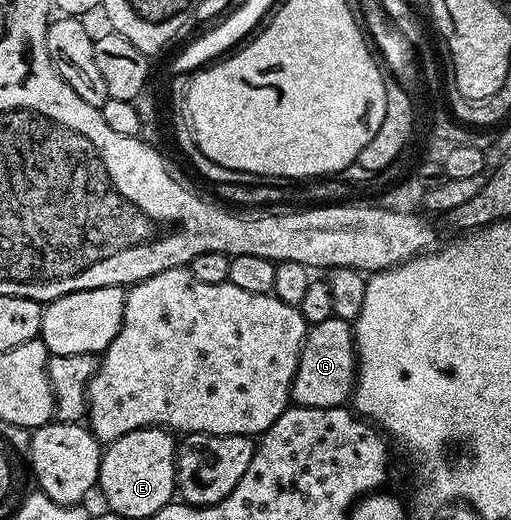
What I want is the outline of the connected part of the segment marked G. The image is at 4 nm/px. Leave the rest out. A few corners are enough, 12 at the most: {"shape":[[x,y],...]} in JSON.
{"shape":[[353,322],[308,325],[291,404],[344,405],[358,384]]}

